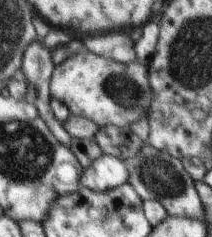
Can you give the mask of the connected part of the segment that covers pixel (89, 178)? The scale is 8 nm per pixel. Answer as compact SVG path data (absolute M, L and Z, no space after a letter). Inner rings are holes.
M103 153L85 168L80 179L83 187L94 192L107 192L127 181L128 172L122 160Z

